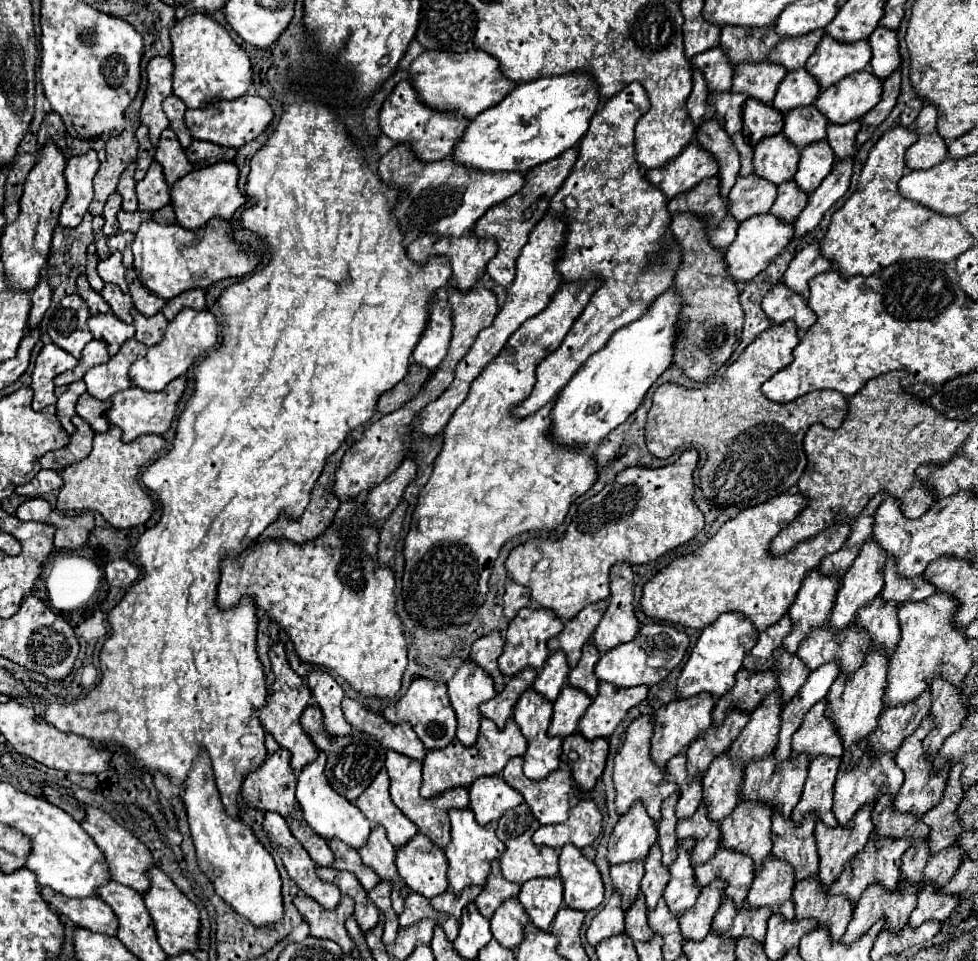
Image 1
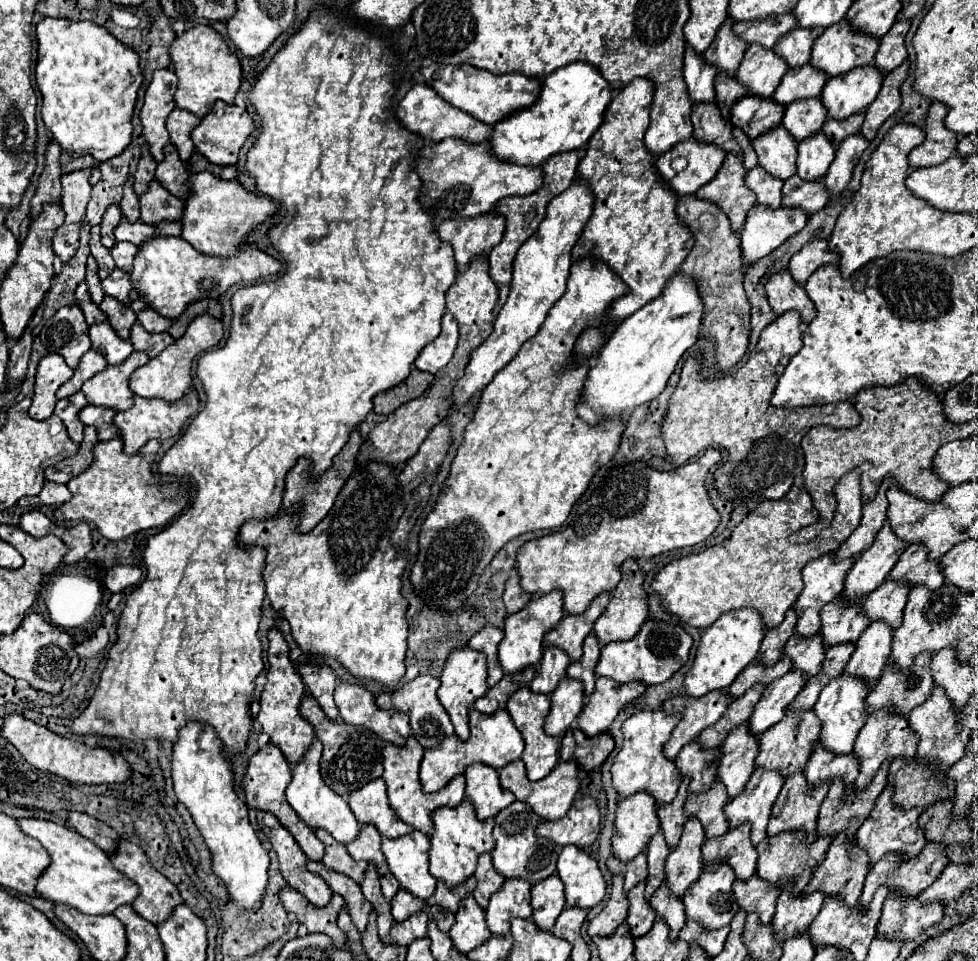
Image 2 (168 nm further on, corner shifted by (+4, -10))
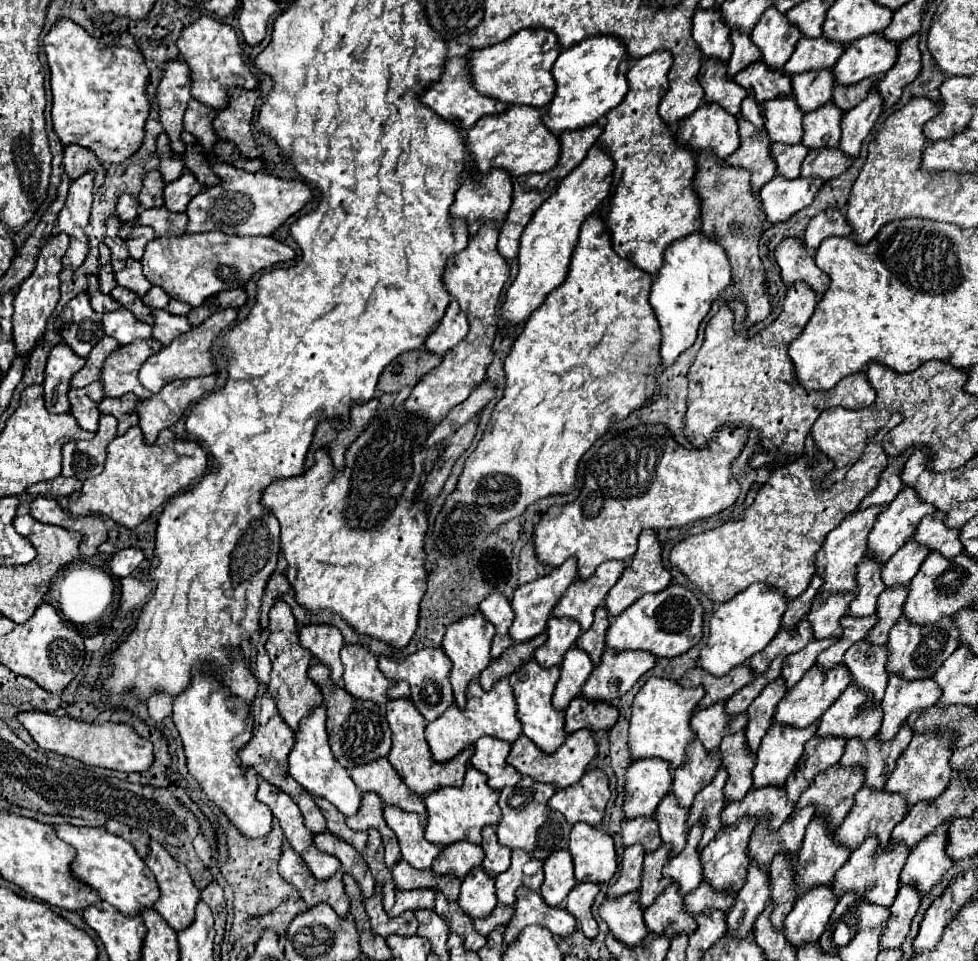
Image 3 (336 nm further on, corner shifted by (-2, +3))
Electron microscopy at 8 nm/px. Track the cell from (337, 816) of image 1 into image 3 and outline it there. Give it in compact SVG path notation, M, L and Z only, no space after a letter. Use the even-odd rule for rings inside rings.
M324 705L316 707L312 711L312 715L302 719L300 729L296 733L296 745L290 753L290 769L288 771L312 797L322 797L322 799L330 801L346 817L358 813L360 803L362 803L362 799L360 799L362 793L354 785L354 781L350 779L348 771L334 759L334 755L330 751L328 735L326 735L326 709L324 709Z

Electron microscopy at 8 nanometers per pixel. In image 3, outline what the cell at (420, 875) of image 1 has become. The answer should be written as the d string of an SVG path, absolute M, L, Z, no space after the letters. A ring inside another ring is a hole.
M384 807L384 819L398 837L402 859L408 861L414 869L430 869L438 859L438 853L442 853L442 847L424 839L426 815L406 813L398 807Z

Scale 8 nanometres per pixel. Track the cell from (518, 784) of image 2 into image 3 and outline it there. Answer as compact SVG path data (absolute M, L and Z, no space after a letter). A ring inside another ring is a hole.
M580 729L572 735L566 737L566 741L562 743L562 747L558 751L554 751L552 755L546 755L544 751L540 751L530 739L526 739L524 735L512 745L510 755L508 755L508 763L520 773L520 775L528 775L534 781L542 781L542 783L550 783L556 789L566 789L574 783L578 783L582 779L582 775L586 773L588 763L594 759L596 755L596 743L592 739L592 731L588 729Z

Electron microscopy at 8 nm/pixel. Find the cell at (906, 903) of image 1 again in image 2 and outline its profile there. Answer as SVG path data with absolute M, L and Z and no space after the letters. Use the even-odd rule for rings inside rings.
M926 840L926 846L924 846L922 852L920 852L918 856L914 856L914 858L904 858L902 852L888 852L882 860L878 860L878 862L870 868L870 872L868 872L868 876L866 876L864 892L862 892L862 896L860 896L860 904L866 906L866 904L872 900L876 888L882 886L882 884L888 884L890 892L900 892L902 896L918 896L924 888L928 888L928 886L936 880L936 876L948 866L948 862L950 862L950 860L948 860L948 856L946 856L946 846L944 846L942 842L932 842L932 840Z

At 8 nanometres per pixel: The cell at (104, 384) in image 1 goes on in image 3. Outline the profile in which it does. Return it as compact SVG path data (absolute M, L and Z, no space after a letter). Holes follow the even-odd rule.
M156 339L136 341L132 345L124 345L110 359L106 359L106 367L102 367L102 385L106 397L122 397L124 393L134 393L136 397L150 397L152 393L138 381L138 369L142 363L162 349L162 343Z

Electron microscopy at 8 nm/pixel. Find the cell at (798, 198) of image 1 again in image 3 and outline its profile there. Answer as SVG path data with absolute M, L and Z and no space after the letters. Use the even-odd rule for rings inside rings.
M836 147L836 149L820 149L810 151L802 163L802 177L820 177L822 181L836 179L842 175L852 161Z

